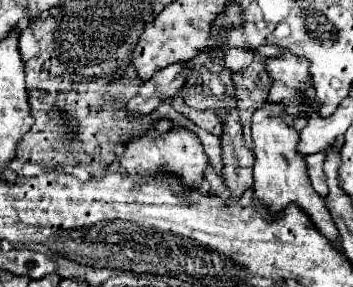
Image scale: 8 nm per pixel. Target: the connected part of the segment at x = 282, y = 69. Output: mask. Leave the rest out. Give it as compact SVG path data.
M284 52L276 58L268 58L264 62L264 70L272 80L280 80L290 88L304 90L304 92L314 92L312 86L312 76L308 72L308 60L302 56L296 56L292 52Z

